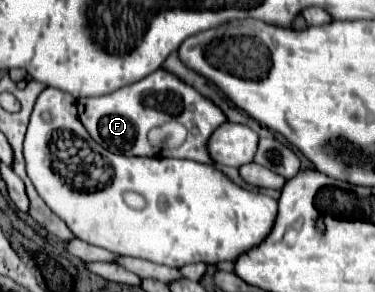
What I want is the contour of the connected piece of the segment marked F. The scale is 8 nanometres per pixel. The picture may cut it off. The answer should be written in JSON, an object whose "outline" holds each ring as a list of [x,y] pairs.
{"outline":[[[157,69],[155,73],[147,75],[145,79],[133,83],[133,85],[127,85],[127,87],[121,87],[109,95],[103,95],[103,97],[89,97],[89,99],[83,99],[81,101],[81,111],[79,111],[79,119],[81,123],[85,125],[87,133],[91,135],[91,139],[95,139],[101,147],[105,147],[107,151],[111,153],[121,153],[121,155],[135,155],[135,157],[162,157],[169,158],[169,146],[153,146],[148,137],[148,133],[151,129],[160,127],[171,119],[179,121],[181,125],[185,125],[189,129],[189,135],[187,135],[187,141],[179,147],[179,149],[173,149],[173,157],[177,159],[191,159],[191,161],[199,161],[199,163],[213,163],[213,159],[209,157],[209,151],[207,151],[207,141],[211,137],[211,133],[227,121],[225,113],[213,103],[209,101],[207,97],[203,97],[199,91],[195,91],[191,85],[183,83],[179,77],[175,77],[173,73],[165,71],[165,69]]]}

